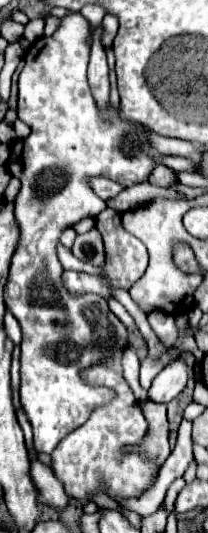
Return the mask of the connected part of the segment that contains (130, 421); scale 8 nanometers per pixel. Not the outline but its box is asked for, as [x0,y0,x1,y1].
[50,366,160,502]

